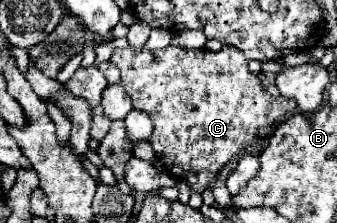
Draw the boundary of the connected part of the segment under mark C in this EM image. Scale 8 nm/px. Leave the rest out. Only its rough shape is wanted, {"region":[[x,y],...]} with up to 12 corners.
{"region":[[172,44],[110,62],[150,144],[196,192],[296,108],[244,52]]}

